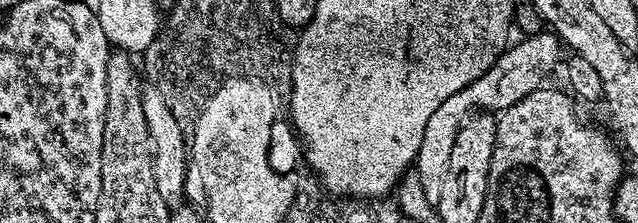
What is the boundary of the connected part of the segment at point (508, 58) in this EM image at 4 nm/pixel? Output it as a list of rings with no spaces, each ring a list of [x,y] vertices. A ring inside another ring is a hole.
[[[545,30],[536,36],[525,36],[520,40],[521,44],[513,43],[505,48],[504,52],[494,62],[494,66],[478,78],[468,88],[458,90],[434,114],[430,114],[426,121],[426,130],[422,130],[422,146],[418,146],[414,171],[418,178],[422,178],[422,190],[426,194],[426,201],[436,205],[438,194],[442,194],[442,178],[446,178],[446,165],[450,162],[450,149],[458,138],[458,130],[464,127],[469,116],[473,115],[472,108],[477,104],[477,109],[487,110],[496,114],[505,108],[514,106],[514,102],[522,102],[526,94],[538,90],[545,83],[544,76],[548,76],[561,63],[560,48],[562,41],[559,36]]]

